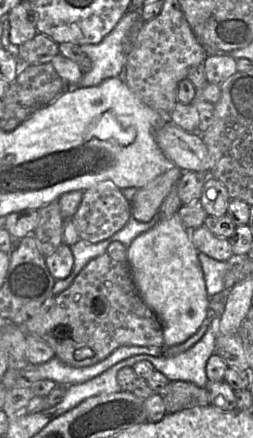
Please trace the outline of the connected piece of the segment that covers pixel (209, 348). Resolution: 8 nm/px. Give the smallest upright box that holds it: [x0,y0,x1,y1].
[117,316,219,390]

